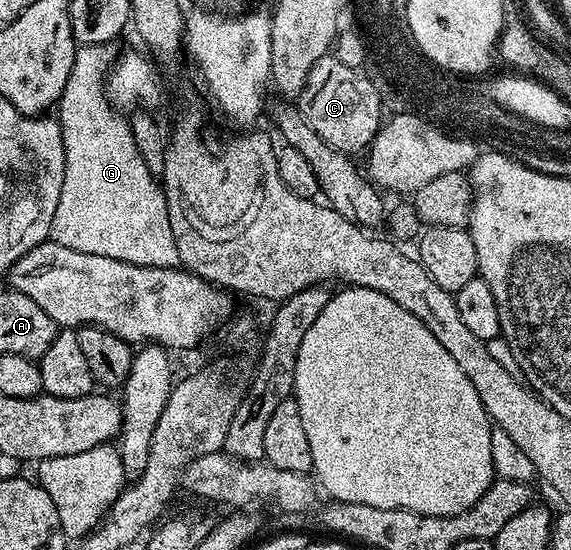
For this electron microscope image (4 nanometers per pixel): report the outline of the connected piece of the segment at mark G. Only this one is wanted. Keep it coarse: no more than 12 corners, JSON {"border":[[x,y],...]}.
{"border":[[78,45],[56,106],[64,187],[49,240],[179,264],[166,195]]}

